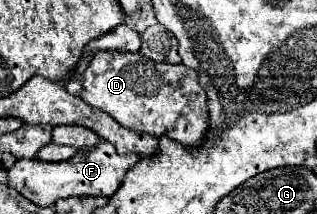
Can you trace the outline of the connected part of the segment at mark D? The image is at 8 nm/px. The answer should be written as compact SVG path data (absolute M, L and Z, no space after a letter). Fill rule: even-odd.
M100 50L94 54L92 62L88 64L84 76L82 76L82 92L80 98L86 100L92 108L104 110L110 114L116 122L120 122L124 128L146 132L152 136L170 136L184 146L198 146L198 142L204 138L206 132L206 118L208 118L208 106L206 106L206 94L202 86L198 84L198 74L192 68L186 68L184 64L158 64L154 60L144 58L138 52L112 52L112 50Z

